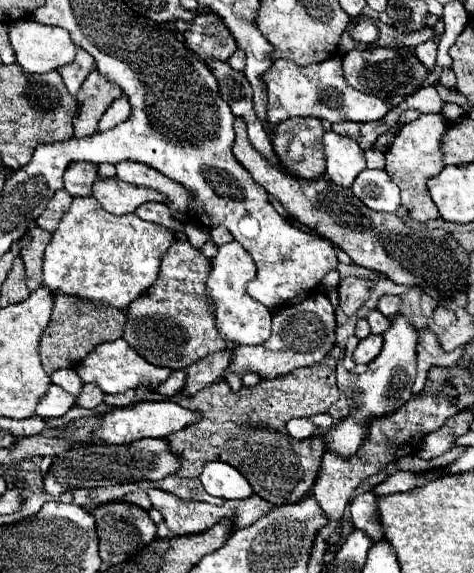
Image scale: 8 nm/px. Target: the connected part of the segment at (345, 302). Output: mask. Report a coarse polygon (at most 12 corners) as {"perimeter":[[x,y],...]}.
{"perimeter":[[360,277],[338,285],[338,303],[352,317],[374,283]]}

